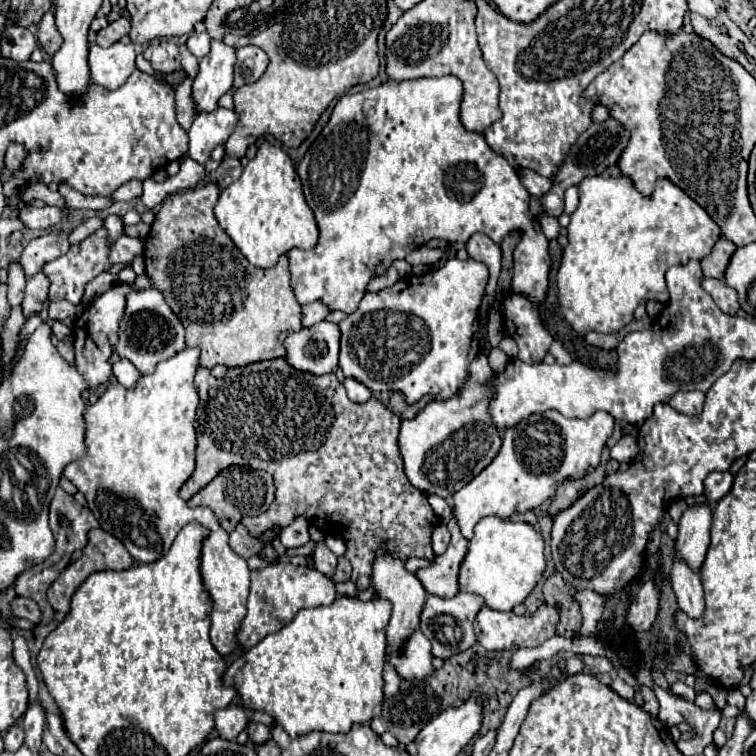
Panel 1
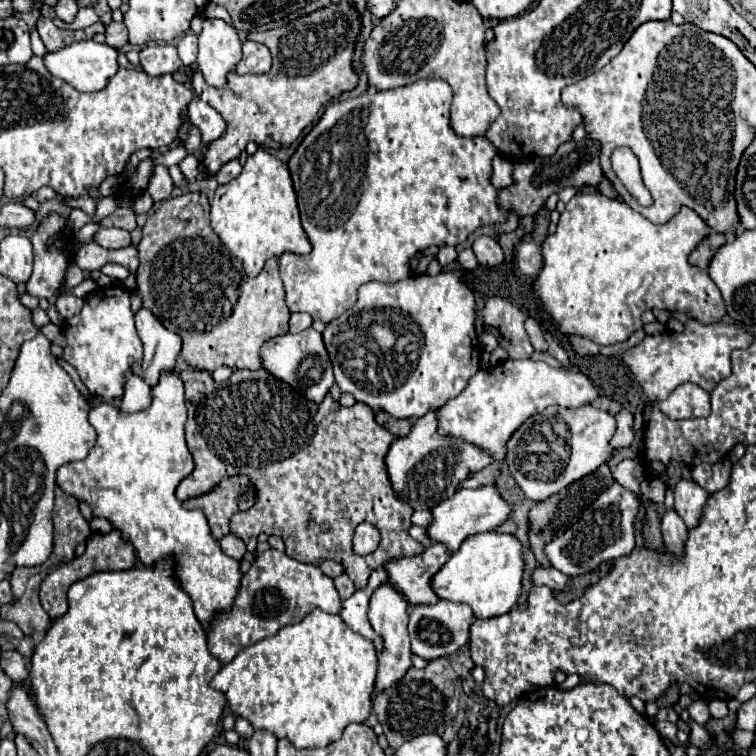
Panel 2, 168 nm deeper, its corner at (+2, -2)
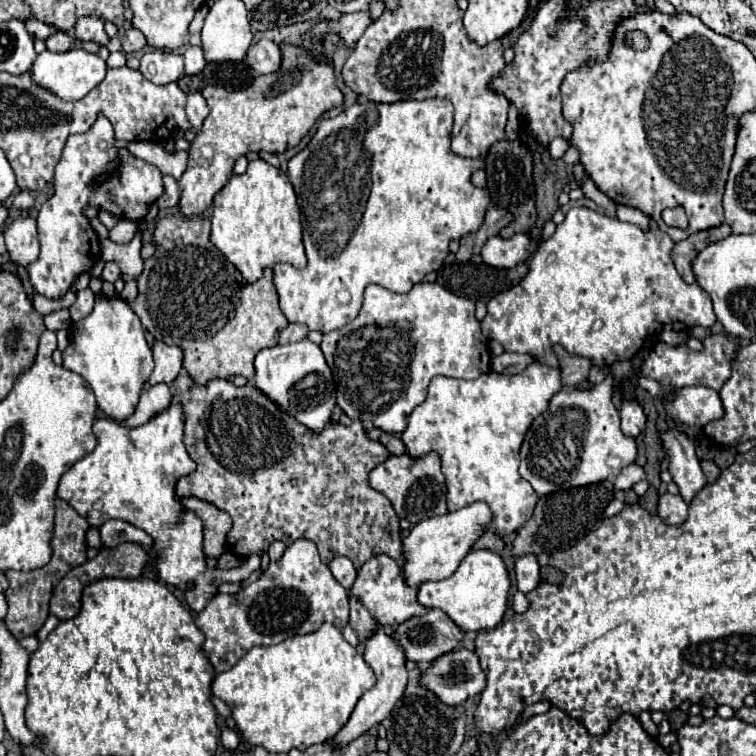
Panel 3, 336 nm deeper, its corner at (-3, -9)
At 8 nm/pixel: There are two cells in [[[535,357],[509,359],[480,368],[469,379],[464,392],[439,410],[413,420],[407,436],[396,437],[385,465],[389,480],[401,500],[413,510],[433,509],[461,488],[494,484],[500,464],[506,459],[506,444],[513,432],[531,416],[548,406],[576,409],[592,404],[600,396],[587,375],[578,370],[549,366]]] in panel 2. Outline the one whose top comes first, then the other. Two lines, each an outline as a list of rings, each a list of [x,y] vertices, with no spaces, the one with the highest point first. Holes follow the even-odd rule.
[[[535,357],[521,360],[509,359],[496,365],[480,368],[469,379],[464,392],[449,400],[439,410],[439,433],[454,436],[476,444],[493,456],[494,462],[477,474],[466,478],[459,484],[461,488],[478,488],[485,484],[494,484],[500,474],[500,464],[506,459],[506,444],[513,432],[531,416],[540,414],[548,406],[576,409],[592,404],[600,396],[598,388],[587,375],[578,370],[564,370],[561,366],[549,366]]]
[[[434,410],[413,420],[409,434],[396,437],[385,458],[393,488],[414,511],[435,508],[440,502],[453,496],[463,480],[471,478],[493,462],[491,453],[476,444],[440,434],[439,418]]]

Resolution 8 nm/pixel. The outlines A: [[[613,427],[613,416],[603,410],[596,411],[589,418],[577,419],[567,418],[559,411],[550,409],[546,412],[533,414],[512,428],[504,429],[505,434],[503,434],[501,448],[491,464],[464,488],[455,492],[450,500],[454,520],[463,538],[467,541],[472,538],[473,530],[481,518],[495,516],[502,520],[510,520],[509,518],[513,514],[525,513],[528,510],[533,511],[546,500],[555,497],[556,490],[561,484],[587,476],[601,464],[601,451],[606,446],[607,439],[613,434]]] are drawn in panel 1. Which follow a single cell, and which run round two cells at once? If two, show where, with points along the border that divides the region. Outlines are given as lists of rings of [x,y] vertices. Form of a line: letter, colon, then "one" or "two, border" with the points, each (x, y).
A: one

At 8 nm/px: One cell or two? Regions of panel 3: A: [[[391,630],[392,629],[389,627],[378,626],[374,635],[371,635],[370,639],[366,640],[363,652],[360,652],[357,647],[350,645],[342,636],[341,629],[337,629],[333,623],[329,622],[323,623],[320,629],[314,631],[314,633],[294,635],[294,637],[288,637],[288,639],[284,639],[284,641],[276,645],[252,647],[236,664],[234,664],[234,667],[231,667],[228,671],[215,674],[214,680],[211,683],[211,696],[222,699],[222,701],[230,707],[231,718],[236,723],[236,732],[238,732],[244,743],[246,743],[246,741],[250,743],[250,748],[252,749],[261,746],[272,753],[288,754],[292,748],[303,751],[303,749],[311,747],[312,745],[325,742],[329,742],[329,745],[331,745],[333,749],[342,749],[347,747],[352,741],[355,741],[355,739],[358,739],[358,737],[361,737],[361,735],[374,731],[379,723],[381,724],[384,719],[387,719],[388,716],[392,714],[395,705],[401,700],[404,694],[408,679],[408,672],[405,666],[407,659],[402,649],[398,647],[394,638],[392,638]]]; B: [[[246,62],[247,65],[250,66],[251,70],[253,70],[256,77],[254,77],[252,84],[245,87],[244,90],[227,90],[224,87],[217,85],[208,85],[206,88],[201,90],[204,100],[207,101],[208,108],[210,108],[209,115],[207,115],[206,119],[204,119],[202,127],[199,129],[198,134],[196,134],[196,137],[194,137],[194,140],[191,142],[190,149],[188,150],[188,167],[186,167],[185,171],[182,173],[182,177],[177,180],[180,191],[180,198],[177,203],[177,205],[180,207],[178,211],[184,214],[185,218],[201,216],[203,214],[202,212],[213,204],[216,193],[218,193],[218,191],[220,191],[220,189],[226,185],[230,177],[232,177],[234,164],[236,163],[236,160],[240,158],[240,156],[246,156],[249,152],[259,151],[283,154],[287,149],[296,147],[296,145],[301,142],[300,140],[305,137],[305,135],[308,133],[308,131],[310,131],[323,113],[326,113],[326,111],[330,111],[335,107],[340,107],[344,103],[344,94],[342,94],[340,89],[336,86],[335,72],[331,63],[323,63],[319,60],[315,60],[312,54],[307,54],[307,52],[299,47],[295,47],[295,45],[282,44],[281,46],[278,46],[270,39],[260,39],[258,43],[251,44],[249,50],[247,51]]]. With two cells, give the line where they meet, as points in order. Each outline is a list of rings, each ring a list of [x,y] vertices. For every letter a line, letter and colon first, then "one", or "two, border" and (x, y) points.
A: two, border (363, 652), (362, 658), (373, 672), (374, 683), (357, 701), (346, 722), (329, 741)
B: two, border (281, 46), (279, 69), (271, 73), (256, 75)

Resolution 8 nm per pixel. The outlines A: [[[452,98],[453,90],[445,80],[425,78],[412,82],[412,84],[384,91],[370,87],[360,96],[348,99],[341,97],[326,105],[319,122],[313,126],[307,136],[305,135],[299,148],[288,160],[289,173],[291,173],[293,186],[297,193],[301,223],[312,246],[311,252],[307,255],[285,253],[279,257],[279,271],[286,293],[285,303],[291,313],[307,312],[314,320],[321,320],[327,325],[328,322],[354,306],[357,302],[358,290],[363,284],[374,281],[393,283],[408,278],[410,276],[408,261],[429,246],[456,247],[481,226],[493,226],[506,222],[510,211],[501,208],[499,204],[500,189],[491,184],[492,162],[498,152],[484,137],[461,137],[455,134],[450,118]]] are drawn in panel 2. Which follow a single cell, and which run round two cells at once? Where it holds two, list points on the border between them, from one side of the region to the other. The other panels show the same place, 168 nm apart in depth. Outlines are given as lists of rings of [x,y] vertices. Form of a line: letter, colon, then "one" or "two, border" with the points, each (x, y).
A: one

